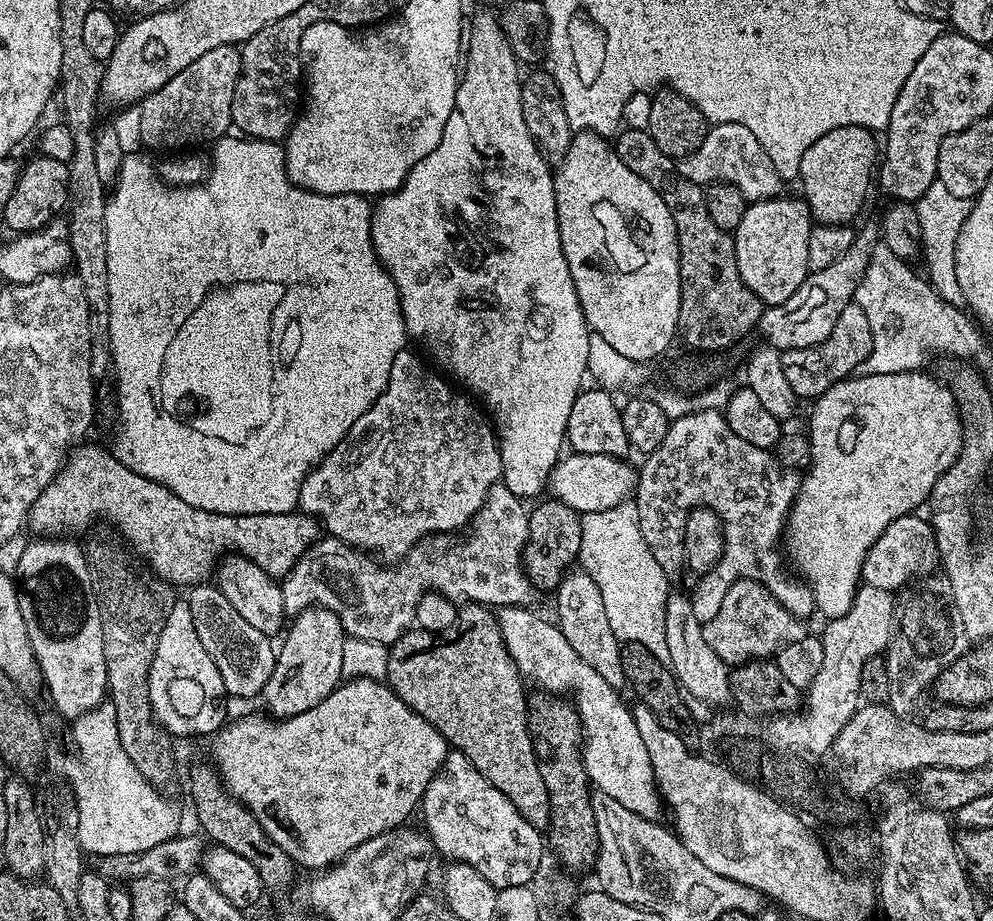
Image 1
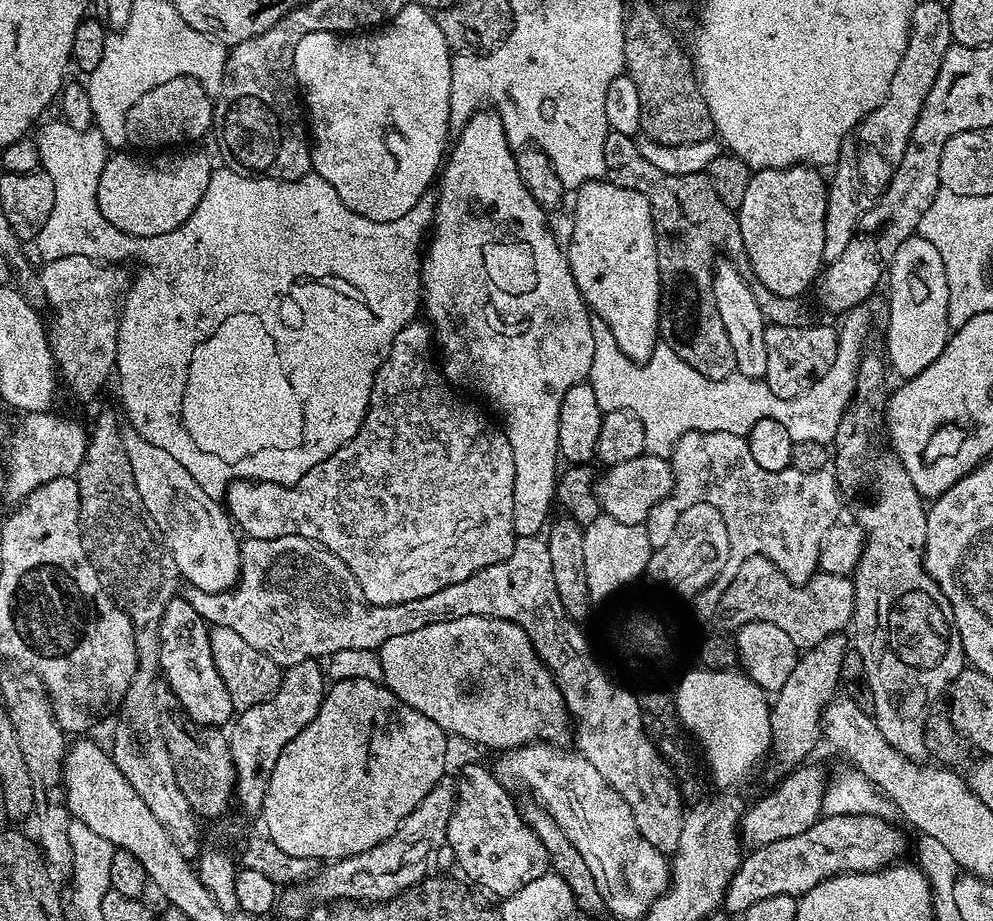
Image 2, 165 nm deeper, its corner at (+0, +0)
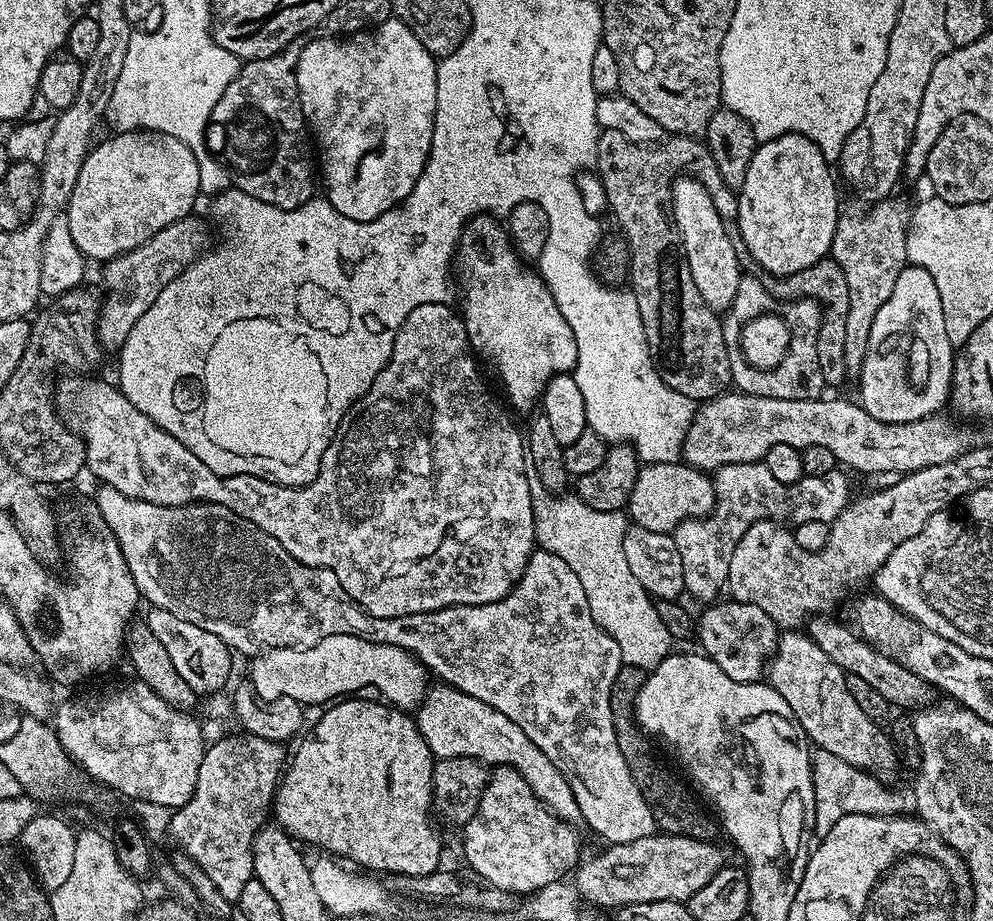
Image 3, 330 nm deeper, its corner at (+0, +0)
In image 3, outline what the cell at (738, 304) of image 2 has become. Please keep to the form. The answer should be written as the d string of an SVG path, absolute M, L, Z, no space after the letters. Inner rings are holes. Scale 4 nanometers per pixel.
M681 174L673 180L670 211L672 222L680 234L680 247L684 249L684 257L690 266L690 278L694 278L694 286L698 286L698 294L702 294L706 306L710 306L713 312L723 313L734 302L742 277L741 253L733 233L726 230L710 194L693 176Z

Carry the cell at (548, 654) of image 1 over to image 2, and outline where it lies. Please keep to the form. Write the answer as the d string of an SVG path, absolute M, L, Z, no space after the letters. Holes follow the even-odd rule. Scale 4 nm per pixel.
M493 616L443 619L433 624L421 623L406 634L398 634L380 645L378 655L384 687L389 688L406 706L418 710L418 714L426 714L430 722L438 722L444 732L453 737L461 736L472 744L485 744L488 748L499 750L541 742L567 745L570 717L564 696L548 667L540 661L526 630L514 622Z

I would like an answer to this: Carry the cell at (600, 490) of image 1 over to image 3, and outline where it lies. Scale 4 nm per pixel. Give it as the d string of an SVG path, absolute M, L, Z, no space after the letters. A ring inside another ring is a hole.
M681 461L643 465L635 479L629 500L629 519L639 528L655 533L671 533L684 520L711 515L716 505L713 479L705 472Z

